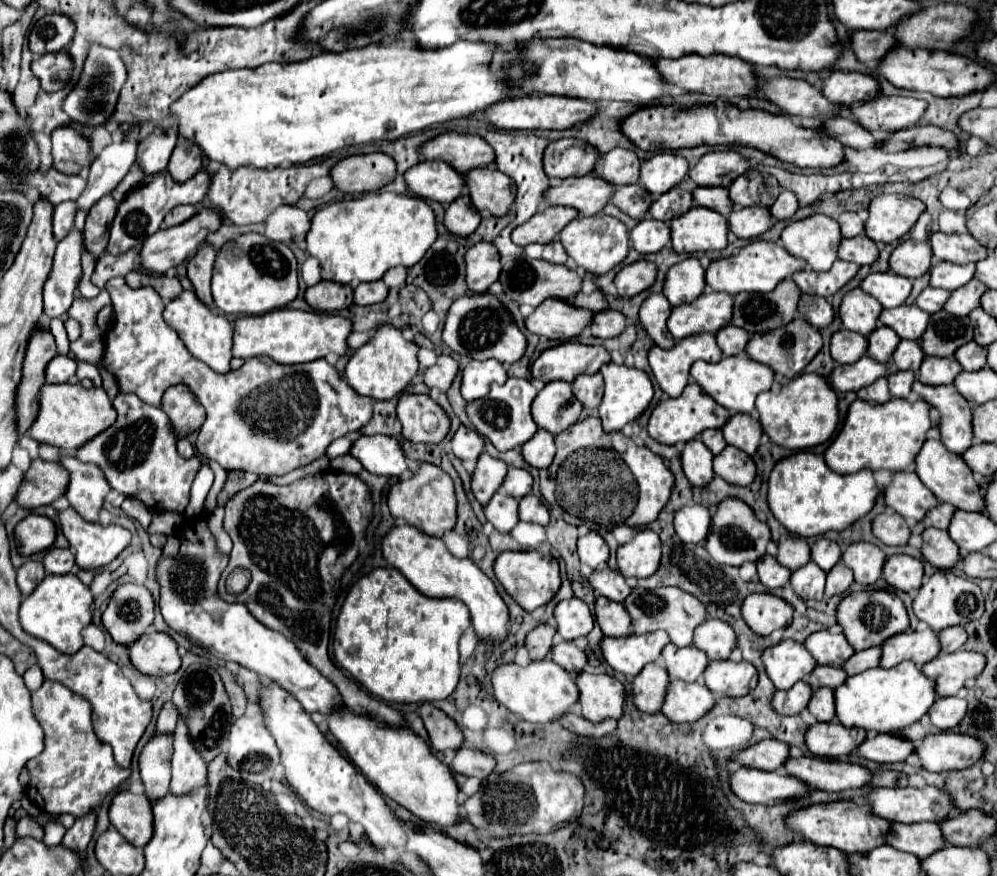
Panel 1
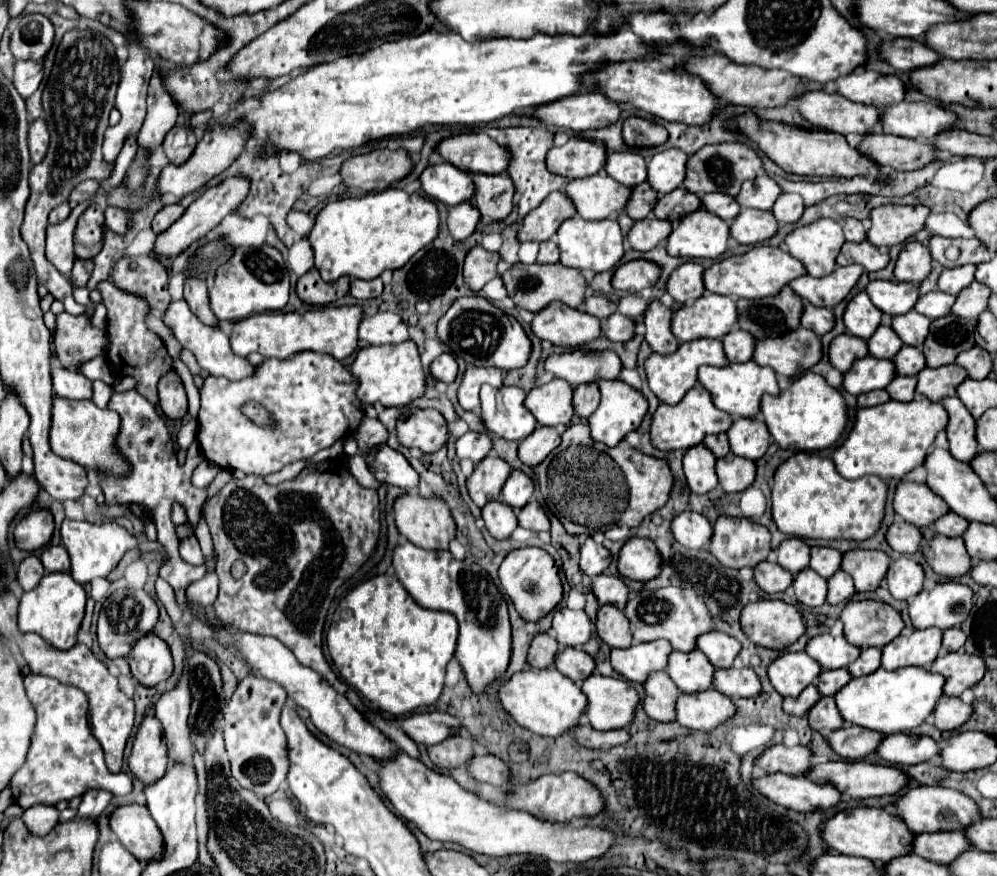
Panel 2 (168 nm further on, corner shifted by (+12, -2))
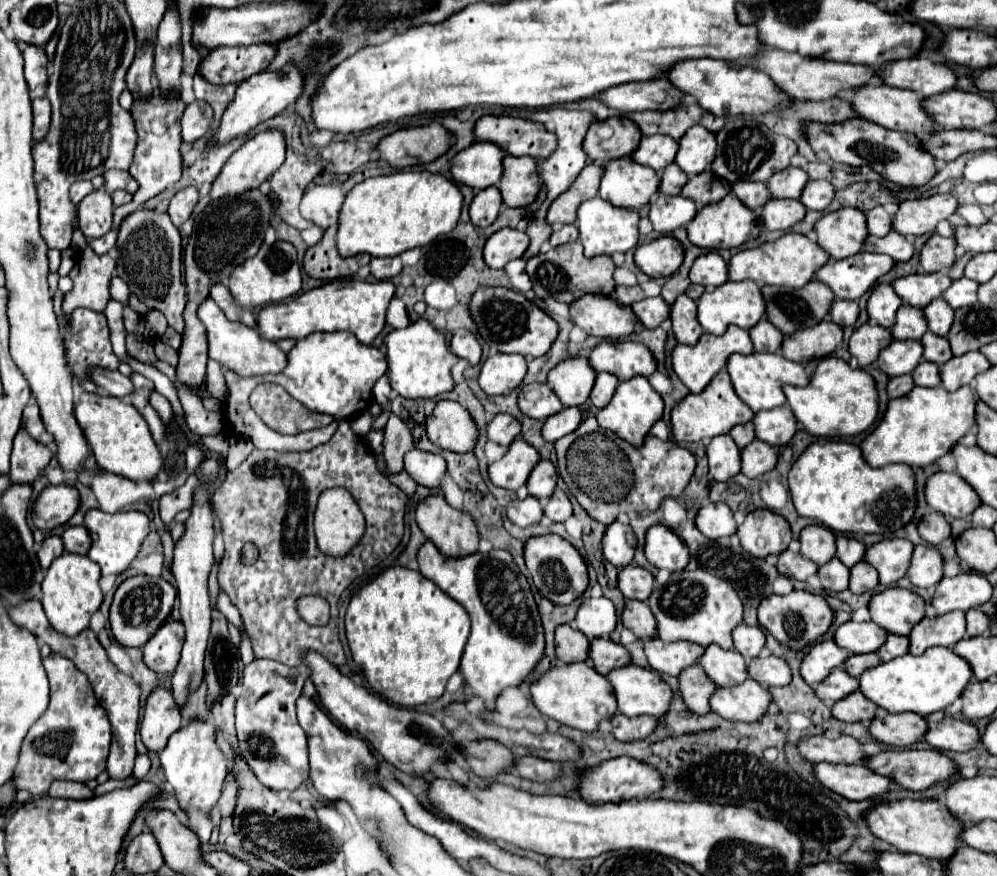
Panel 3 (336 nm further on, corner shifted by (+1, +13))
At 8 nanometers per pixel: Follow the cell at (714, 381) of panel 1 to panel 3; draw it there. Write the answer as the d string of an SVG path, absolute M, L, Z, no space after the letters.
M735 353L727 361L727 371L731 375L735 393L757 413L763 409L775 409L785 405L783 385L797 385L805 387L809 385L809 375L801 363L793 363L785 359L781 353L751 353L751 355L739 355Z

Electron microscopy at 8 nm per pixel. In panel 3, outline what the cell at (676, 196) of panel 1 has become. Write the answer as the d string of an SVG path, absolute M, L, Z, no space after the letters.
M703 171L699 175L693 175L681 191L681 195L693 199L699 209L721 201L729 193L731 193L731 183L717 177L713 171Z

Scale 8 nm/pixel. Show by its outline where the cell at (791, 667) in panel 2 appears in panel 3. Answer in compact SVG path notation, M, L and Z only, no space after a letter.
M821 641L813 645L807 653L807 657L801 663L801 675L809 685L819 685L835 667L841 667L845 659L849 657L849 651L835 645L835 641Z

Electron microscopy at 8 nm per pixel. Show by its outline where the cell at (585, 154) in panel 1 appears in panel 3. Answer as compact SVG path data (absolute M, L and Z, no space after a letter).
M609 117L605 121L595 121L589 127L583 149L593 161L609 163L619 157L627 157L639 147L641 131L637 123L627 117Z

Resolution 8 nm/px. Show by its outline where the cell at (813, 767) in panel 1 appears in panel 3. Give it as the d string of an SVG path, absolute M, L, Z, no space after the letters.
M917 749L883 751L879 755L869 757L869 761L865 765L879 775L891 777L897 785L901 785L905 789L911 789L911 791L925 791L925 789L933 787L935 783L943 783L943 781L953 779L959 773L955 761L951 761L947 755L943 755L937 749L931 749L931 751L917 751Z

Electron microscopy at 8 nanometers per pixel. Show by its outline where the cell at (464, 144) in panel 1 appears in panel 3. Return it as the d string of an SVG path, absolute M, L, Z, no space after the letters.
M485 115L475 125L479 141L491 141L509 155L529 155L547 159L557 149L557 137L541 123L521 117L493 117Z

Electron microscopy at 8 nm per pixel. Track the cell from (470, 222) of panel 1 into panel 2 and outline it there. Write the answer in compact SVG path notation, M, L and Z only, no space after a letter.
M462 202L448 210L448 232L454 240L468 238L476 230L478 222L480 216L472 202Z

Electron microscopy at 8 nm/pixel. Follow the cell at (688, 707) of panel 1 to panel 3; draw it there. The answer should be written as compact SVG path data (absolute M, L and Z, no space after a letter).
M747 679L735 687L719 687L711 697L713 713L727 721L759 721L773 703L773 697L755 679Z

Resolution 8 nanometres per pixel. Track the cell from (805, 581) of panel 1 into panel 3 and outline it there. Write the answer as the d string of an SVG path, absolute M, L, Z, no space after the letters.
M833 557L833 561L829 561L829 565L819 567L819 579L825 591L829 593L837 593L837 591L845 591L849 587L849 567L841 565L841 561L837 557Z

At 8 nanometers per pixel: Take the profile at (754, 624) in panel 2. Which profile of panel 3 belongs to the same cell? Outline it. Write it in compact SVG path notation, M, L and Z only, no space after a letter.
M793 591L789 595L771 595L759 605L759 623L783 645L799 651L825 635L833 623L833 609L823 595L809 591Z

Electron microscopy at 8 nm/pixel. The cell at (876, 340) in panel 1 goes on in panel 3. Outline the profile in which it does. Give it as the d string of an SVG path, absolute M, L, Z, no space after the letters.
M903 305L897 311L897 323L893 325L891 333L895 339L921 339L927 331L927 319L923 309L911 307L911 305Z

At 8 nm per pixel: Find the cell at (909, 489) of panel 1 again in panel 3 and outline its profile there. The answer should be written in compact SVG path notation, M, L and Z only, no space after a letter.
M941 471L929 477L925 497L929 507L951 519L969 517L977 509L977 505L981 505L977 491L973 491L969 483L957 477L957 473Z

